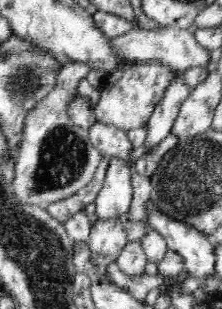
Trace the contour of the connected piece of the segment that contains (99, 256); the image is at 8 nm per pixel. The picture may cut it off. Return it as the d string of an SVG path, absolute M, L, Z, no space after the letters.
M93 218L88 244L94 264L107 267L114 263L127 243L125 227L118 218Z

